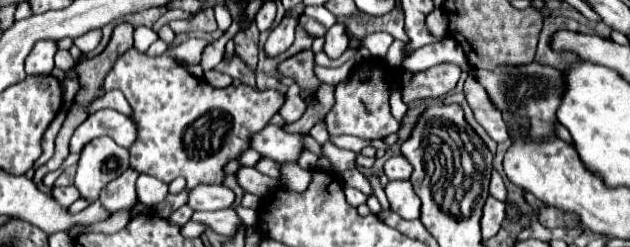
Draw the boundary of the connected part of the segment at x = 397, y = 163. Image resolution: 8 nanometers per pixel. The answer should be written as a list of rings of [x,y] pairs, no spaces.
[[[403,156],[389,158],[385,162],[383,170],[389,180],[409,180],[409,176],[411,176],[411,164]]]

